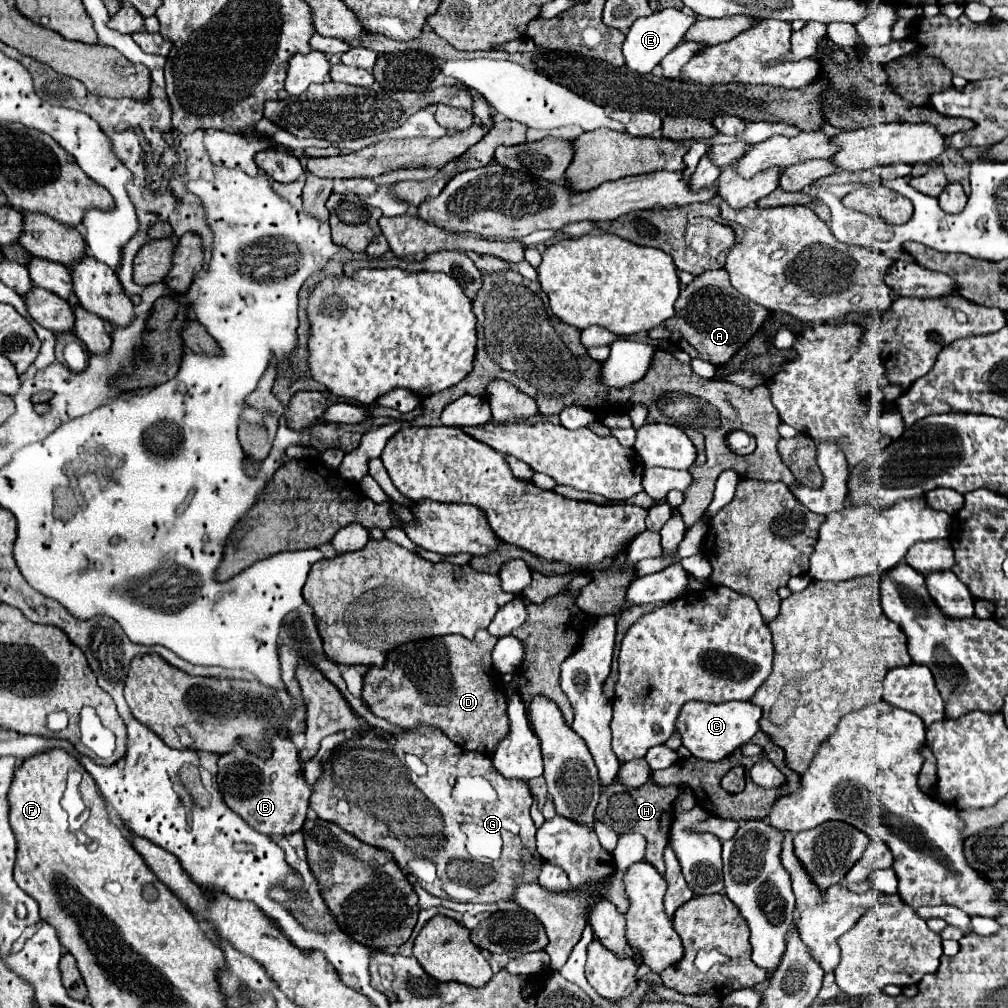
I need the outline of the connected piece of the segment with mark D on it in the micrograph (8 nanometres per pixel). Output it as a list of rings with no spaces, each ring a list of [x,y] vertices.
[[[480,629],[474,639],[464,639],[462,635],[446,635],[400,645],[388,653],[384,667],[370,667],[364,675],[364,701],[374,715],[390,721],[392,725],[402,729],[430,725],[440,729],[450,741],[468,751],[492,755],[496,743],[500,743],[500,739],[504,739],[508,733],[508,697],[500,681],[502,675],[494,669],[490,657],[496,641],[498,639],[492,637],[486,629]]]

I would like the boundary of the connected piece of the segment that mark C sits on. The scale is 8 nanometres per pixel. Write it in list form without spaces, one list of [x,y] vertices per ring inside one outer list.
[[[690,701],[682,707],[680,719],[676,721],[676,729],[682,735],[682,745],[688,747],[694,757],[706,761],[720,761],[744,743],[748,743],[760,731],[760,717],[762,709],[752,705],[750,701],[728,701],[720,705]]]

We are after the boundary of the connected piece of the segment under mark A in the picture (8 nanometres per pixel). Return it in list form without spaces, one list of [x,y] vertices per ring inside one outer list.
[[[726,269],[706,271],[696,277],[688,287],[680,291],[674,309],[674,317],[664,321],[662,327],[652,329],[650,337],[668,339],[682,351],[686,351],[690,357],[710,361],[712,365],[724,365],[726,361],[730,361],[730,357],[740,347],[744,347],[750,337],[756,335],[756,331],[770,315],[768,309],[754,305],[750,299],[732,289]]]

